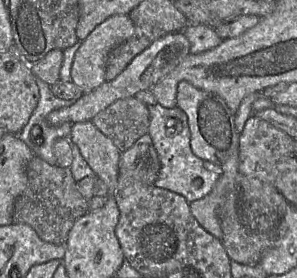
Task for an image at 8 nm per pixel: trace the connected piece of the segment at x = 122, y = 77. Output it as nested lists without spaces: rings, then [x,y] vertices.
[[[184,31],[168,33],[155,40],[148,48],[135,56],[128,66],[112,81],[105,81],[93,91],[83,94],[72,105],[50,112],[47,122],[58,126],[65,122],[72,124],[91,121],[99,112],[119,99],[135,97],[144,90],[150,90],[156,83],[173,71],[190,54],[190,44]]]

